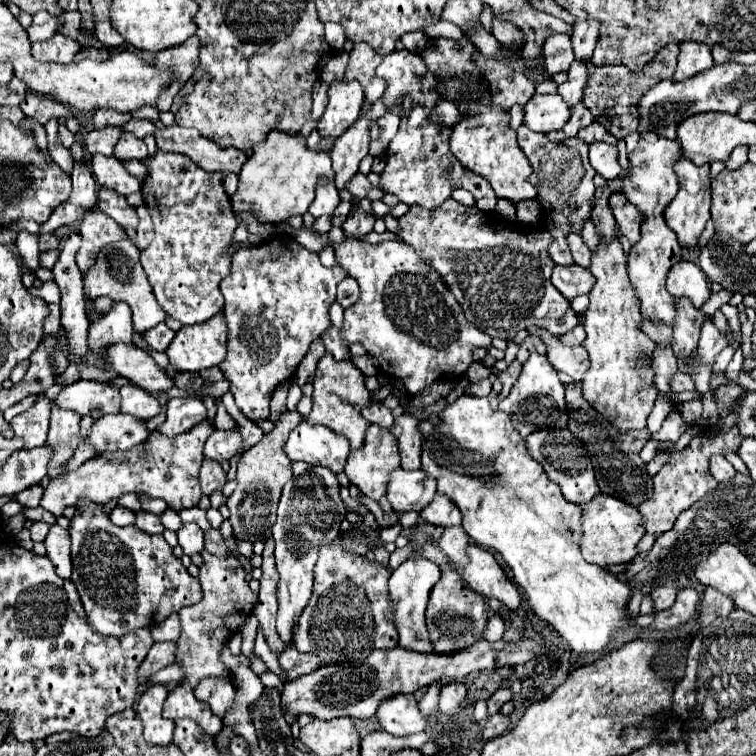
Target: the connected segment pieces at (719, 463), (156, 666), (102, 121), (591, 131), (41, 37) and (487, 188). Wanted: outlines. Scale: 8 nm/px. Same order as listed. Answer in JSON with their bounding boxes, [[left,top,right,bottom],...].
[[711,455,737,481],[139,641,177,689],[93,109,131,127],[577,121,617,143],[27,11,59,41],[375,49,497,213]]

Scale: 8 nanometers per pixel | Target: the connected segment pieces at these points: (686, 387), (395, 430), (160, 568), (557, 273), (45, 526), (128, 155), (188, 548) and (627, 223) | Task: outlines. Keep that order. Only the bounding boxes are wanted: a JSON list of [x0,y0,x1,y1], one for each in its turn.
[[671,371,693,393],[391,415,421,469],[69,501,201,637],[551,265,595,299],[31,521,49,543],[113,133,147,161],[177,523,205,555],[609,193,641,245]]

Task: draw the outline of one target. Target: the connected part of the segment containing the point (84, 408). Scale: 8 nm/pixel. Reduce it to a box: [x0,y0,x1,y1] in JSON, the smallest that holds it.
[55,381,117,421]

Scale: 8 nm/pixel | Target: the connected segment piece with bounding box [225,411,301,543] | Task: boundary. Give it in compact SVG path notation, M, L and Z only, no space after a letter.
M287 411L281 415L281 419L275 423L273 431L265 433L263 439L253 445L247 453L243 453L243 457L239 459L239 467L237 467L237 489L231 497L227 497L227 507L231 511L231 525L233 525L233 533L239 539L249 539L249 541L265 541L265 537L271 537L269 529L273 527L275 521L275 511L277 511L277 503L281 497L281 489L283 485L293 477L291 471L291 459L285 455L283 447L285 441L289 437L289 433L301 423L301 415L297 411Z

